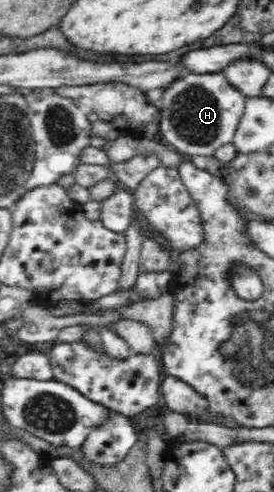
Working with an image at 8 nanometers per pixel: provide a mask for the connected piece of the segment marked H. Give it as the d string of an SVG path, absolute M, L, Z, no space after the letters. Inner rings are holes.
M190 73L180 83L164 88L160 93L161 99L157 103L158 113L158 137L167 141L176 150L186 157L214 156L214 152L222 145L230 143L238 122L244 113L247 97L242 95L238 88L232 87L222 73Z

